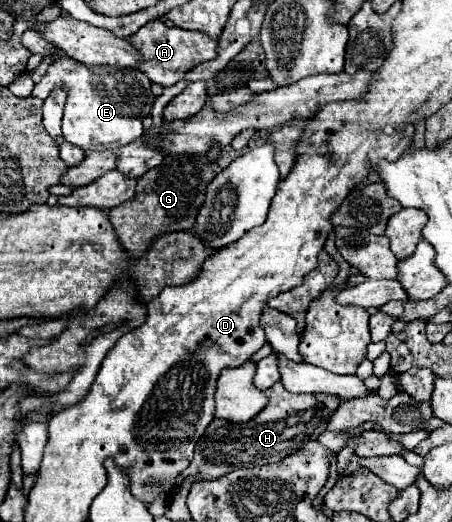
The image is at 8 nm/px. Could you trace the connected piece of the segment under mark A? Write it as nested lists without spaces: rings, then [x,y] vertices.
[[[161,20],[145,24],[127,40],[141,54],[139,70],[145,72],[151,82],[161,84],[161,86],[171,86],[171,84],[179,82],[187,70],[217,56],[217,52],[215,52],[217,42],[211,40],[205,32],[189,32],[189,30],[183,30],[177,26],[169,28]]]

